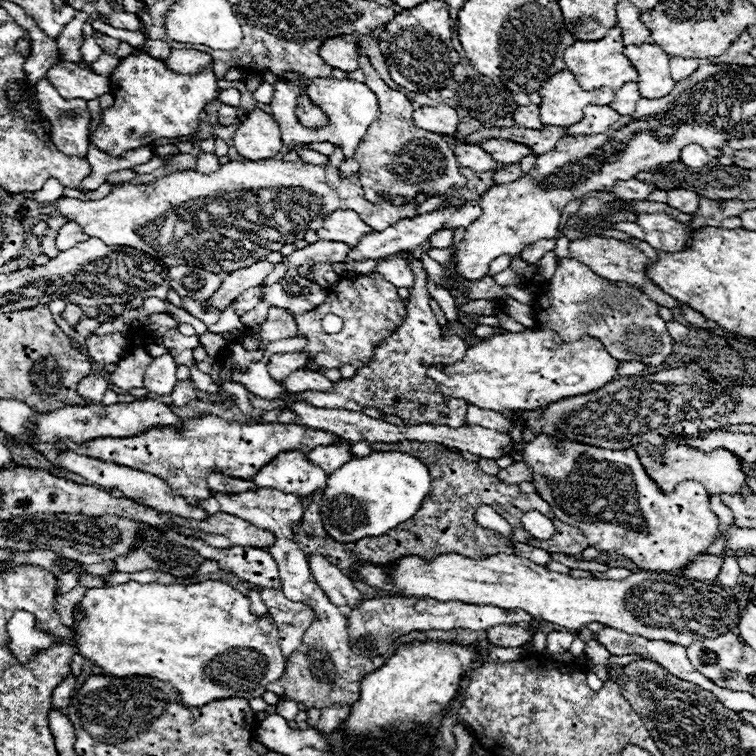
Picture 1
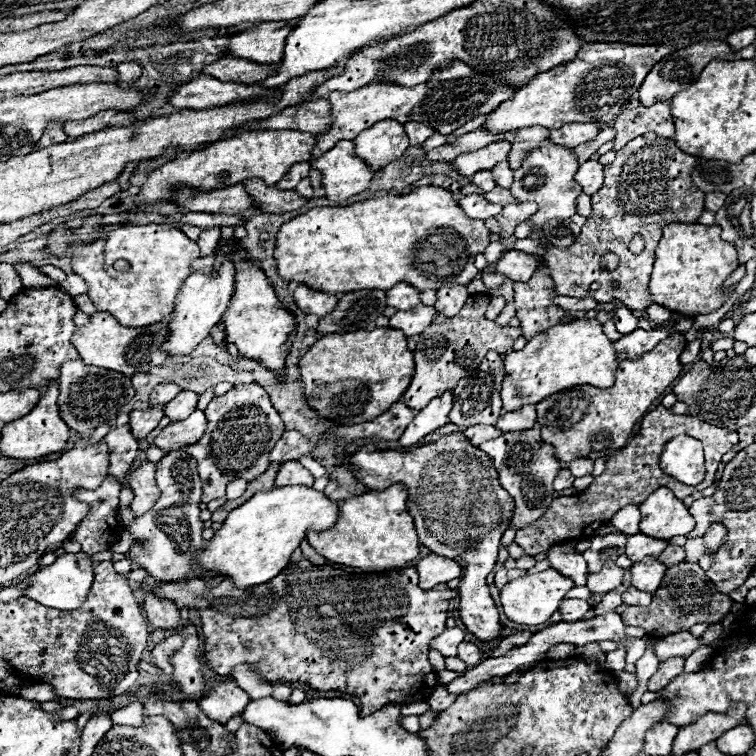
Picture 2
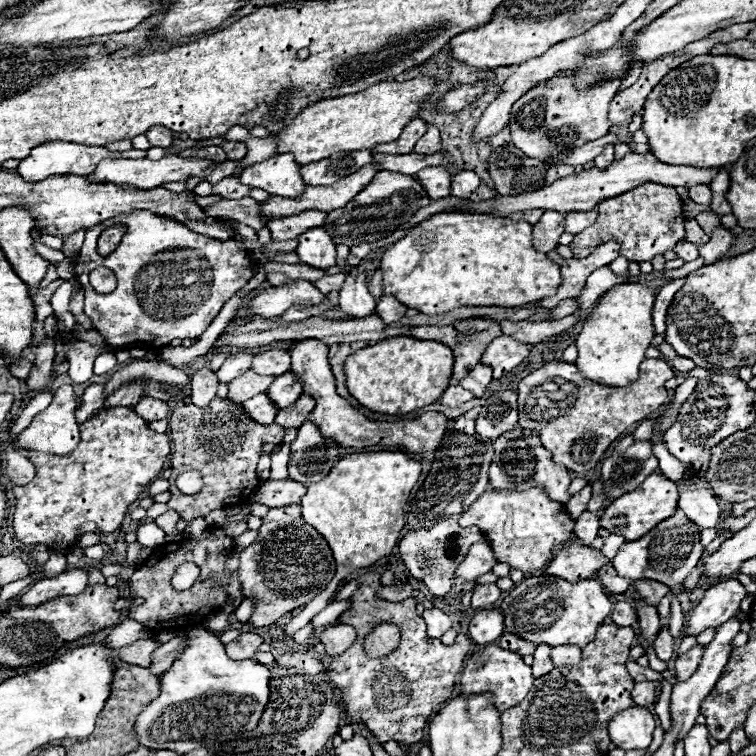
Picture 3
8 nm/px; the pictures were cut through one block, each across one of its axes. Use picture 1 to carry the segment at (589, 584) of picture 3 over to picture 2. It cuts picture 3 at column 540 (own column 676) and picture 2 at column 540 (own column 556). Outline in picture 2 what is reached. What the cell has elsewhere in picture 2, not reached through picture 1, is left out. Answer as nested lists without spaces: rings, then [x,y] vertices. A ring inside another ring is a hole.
[[[548,568],[540,574],[526,574],[522,578],[516,578],[512,582],[508,582],[502,590],[500,590],[500,602],[504,608],[504,614],[508,616],[508,620],[516,622],[516,624],[528,624],[528,626],[538,626],[550,620],[550,616],[558,610],[560,600],[566,596],[566,592],[574,586],[574,582],[566,576],[562,576],[560,572]]]

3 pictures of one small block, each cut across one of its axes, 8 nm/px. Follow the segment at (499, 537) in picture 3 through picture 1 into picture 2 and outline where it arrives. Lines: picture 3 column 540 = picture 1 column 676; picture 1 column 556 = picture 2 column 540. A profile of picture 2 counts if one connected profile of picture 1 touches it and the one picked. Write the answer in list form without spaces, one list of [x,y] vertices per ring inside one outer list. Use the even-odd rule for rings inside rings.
[[[532,428],[520,432],[506,432],[496,440],[480,444],[480,450],[484,450],[492,458],[500,474],[500,484],[504,486],[504,490],[510,492],[510,496],[516,502],[510,528],[520,530],[540,520],[540,516],[548,510],[548,504],[552,504],[552,482],[556,478],[556,472],[560,472],[560,462],[554,458],[554,448],[540,440],[540,430]]]

